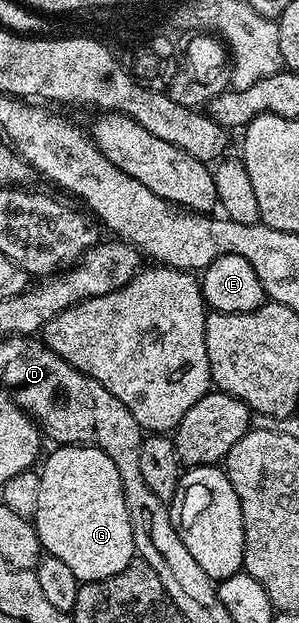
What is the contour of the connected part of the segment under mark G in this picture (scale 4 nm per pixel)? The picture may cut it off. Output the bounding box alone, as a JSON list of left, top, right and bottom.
[33,445,136,583]

